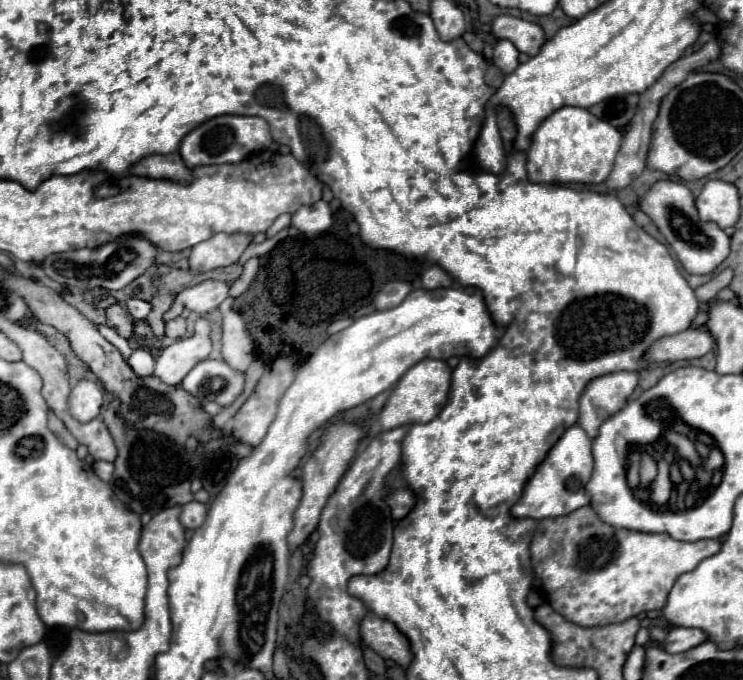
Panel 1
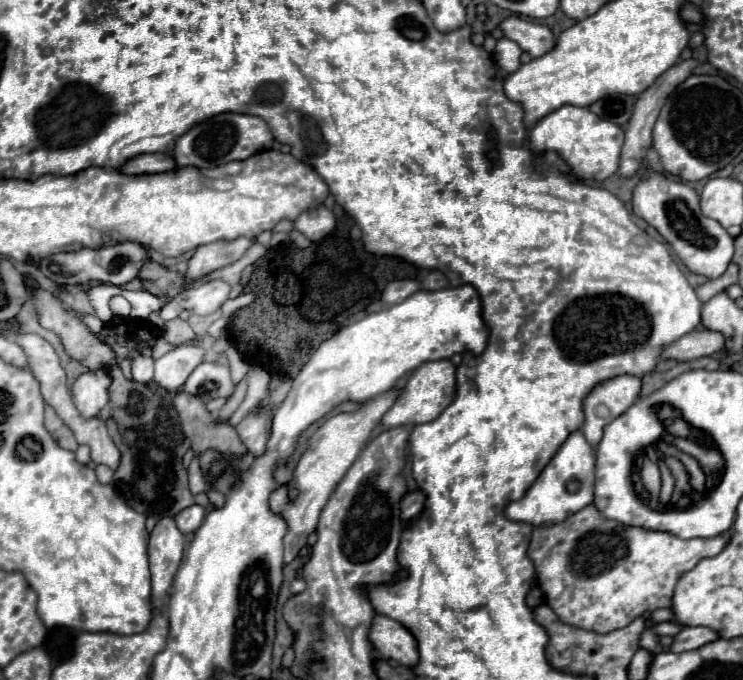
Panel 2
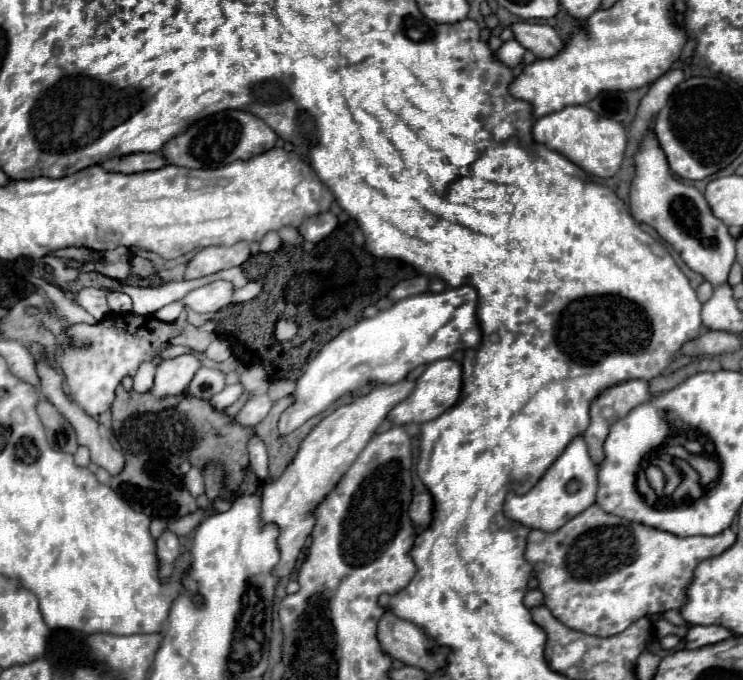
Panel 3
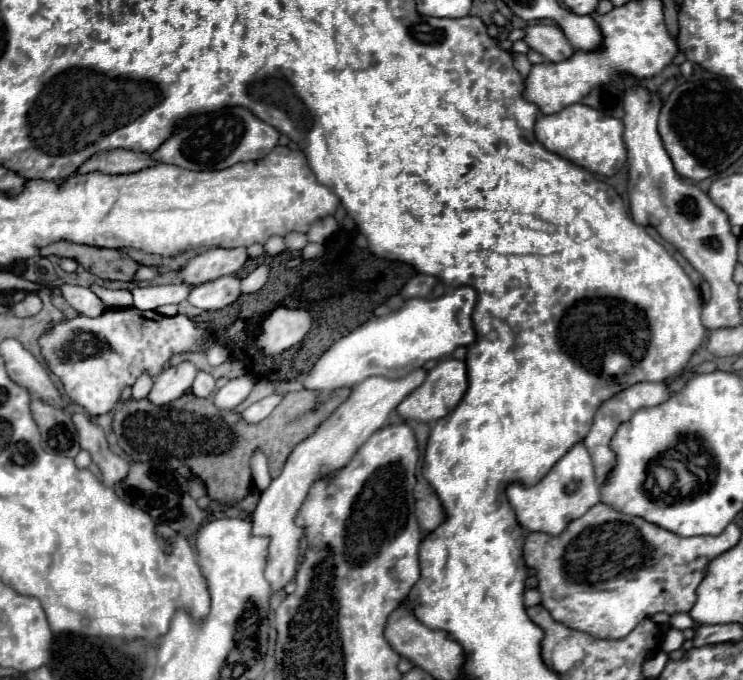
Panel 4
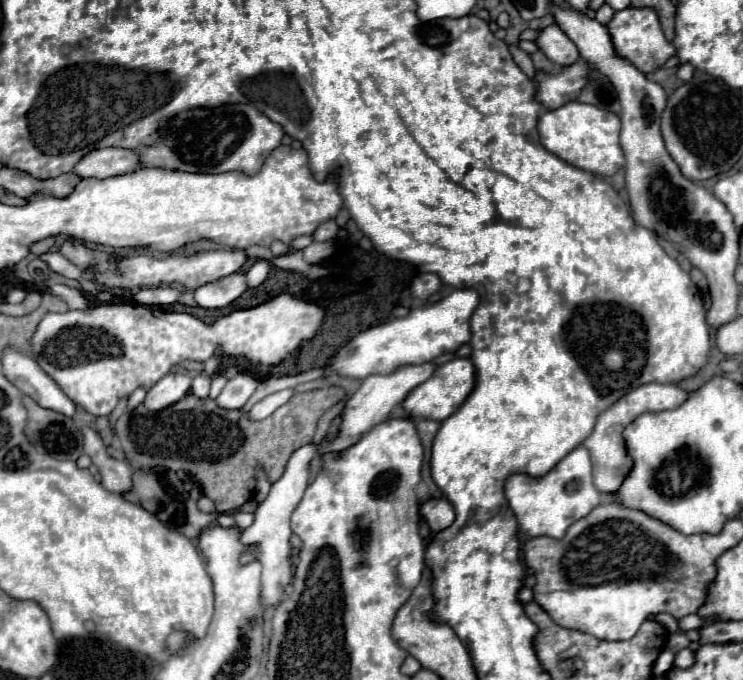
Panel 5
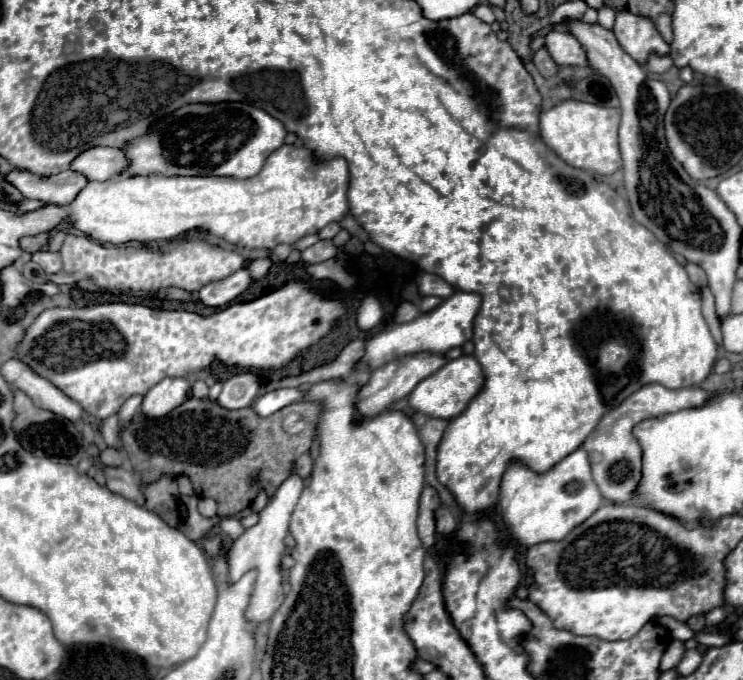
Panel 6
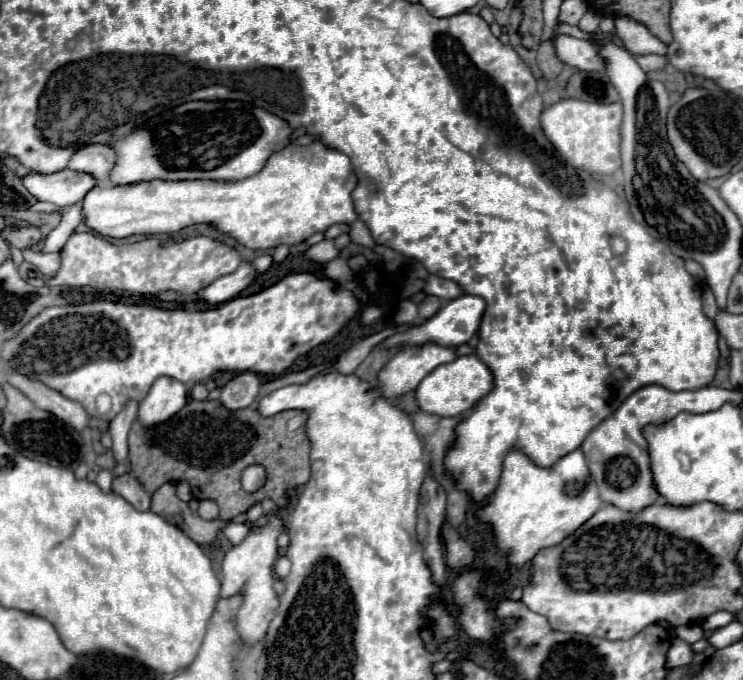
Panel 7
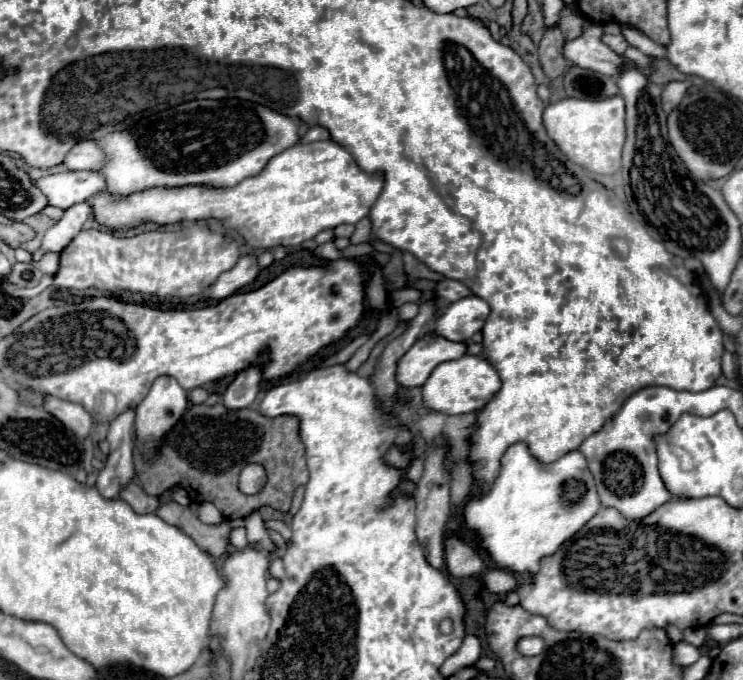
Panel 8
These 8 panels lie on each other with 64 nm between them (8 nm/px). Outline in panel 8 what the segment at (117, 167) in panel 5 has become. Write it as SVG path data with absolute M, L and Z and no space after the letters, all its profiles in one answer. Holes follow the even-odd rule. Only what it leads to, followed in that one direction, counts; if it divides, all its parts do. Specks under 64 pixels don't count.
M92 140L78 142L68 152L68 156L64 160L64 166L68 170L94 170L94 172L102 172L104 164L106 164L106 156L98 148L98 144L92 142Z

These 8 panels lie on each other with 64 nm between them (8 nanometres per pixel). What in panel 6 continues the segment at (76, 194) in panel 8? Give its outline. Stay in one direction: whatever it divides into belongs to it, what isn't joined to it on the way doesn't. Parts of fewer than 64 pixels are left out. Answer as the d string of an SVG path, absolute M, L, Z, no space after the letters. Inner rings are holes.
M10 170L6 174L6 182L14 184L26 198L66 206L76 198L88 180L74 170L66 170L48 178L36 176L26 170Z

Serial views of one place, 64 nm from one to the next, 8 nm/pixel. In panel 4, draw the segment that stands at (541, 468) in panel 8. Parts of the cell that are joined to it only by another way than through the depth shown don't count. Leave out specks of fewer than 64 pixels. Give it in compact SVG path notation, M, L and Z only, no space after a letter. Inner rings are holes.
M582 442L574 444L556 464L554 468L532 488L524 488L520 484L510 484L506 488L506 496L518 524L528 532L546 532L550 536L558 536L570 520L586 514L594 504L600 502L600 486L594 476L594 466L588 450ZM572 476L574 476L574 496L572 496Z

